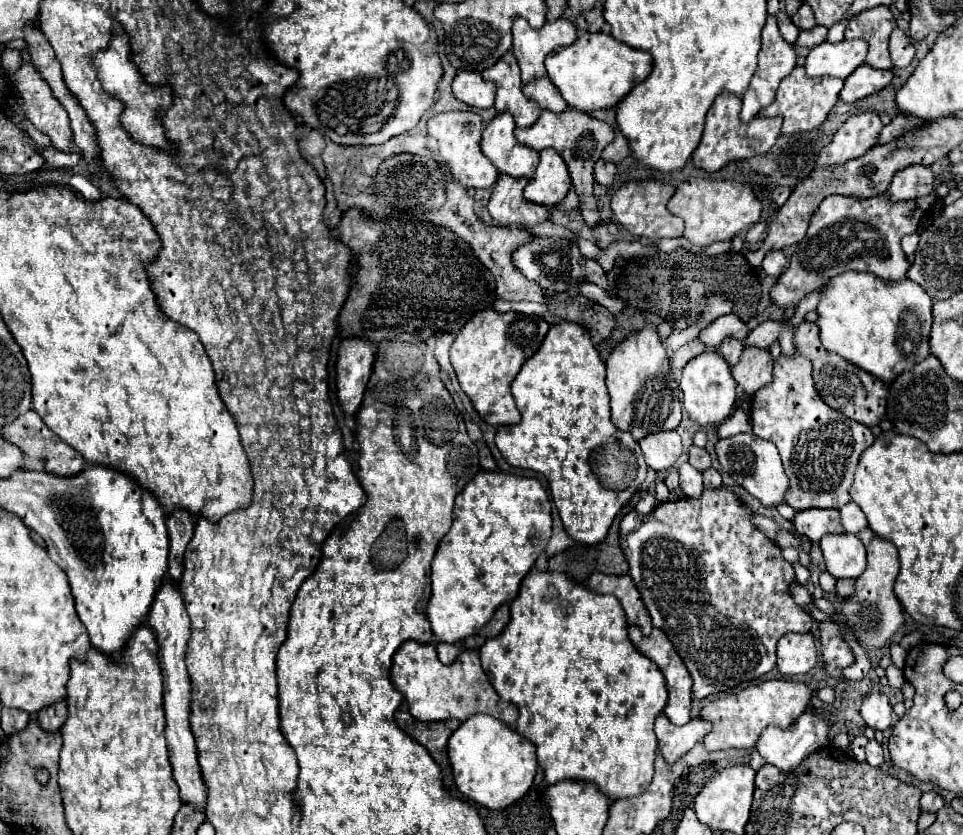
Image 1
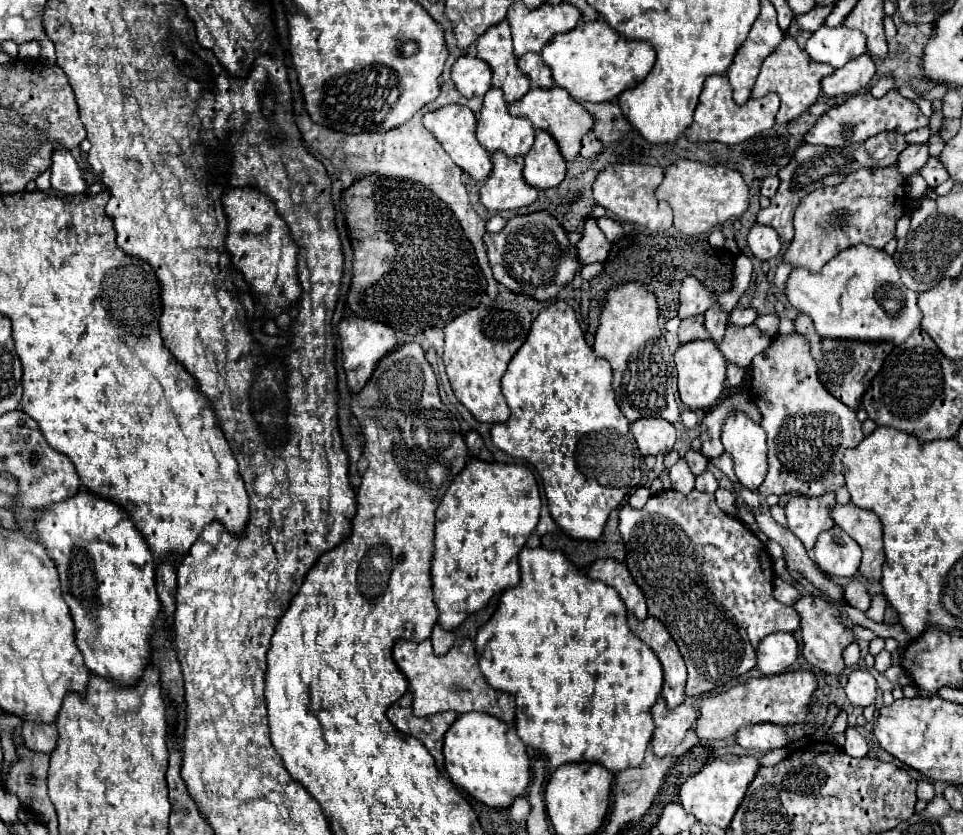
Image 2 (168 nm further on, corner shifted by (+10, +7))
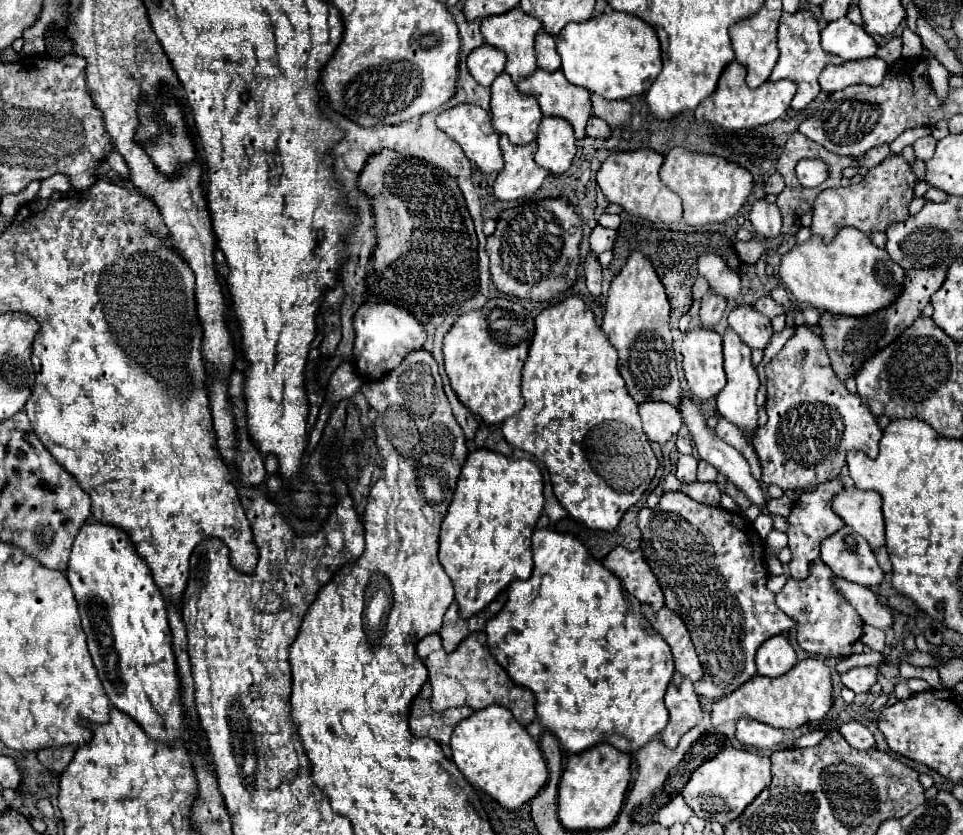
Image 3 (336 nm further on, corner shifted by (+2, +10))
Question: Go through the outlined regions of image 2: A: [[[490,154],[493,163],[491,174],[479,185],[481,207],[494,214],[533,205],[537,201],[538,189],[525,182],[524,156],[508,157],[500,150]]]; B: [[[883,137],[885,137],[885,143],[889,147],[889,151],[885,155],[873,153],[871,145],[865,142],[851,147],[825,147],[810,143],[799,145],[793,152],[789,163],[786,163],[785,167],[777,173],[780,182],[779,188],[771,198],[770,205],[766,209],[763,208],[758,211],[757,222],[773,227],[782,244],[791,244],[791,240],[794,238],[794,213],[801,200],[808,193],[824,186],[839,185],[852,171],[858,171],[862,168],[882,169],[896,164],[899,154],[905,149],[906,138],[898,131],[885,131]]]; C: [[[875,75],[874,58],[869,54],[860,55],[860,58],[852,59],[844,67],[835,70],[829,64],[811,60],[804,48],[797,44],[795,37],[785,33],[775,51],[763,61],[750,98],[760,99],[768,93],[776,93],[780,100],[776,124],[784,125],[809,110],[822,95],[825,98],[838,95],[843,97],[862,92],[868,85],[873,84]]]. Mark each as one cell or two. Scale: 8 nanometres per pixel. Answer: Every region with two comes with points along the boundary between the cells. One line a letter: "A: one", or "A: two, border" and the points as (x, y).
A: one
B: one
C: two, border (835, 70), (827, 74), (820, 81), (820, 91), (822, 94)

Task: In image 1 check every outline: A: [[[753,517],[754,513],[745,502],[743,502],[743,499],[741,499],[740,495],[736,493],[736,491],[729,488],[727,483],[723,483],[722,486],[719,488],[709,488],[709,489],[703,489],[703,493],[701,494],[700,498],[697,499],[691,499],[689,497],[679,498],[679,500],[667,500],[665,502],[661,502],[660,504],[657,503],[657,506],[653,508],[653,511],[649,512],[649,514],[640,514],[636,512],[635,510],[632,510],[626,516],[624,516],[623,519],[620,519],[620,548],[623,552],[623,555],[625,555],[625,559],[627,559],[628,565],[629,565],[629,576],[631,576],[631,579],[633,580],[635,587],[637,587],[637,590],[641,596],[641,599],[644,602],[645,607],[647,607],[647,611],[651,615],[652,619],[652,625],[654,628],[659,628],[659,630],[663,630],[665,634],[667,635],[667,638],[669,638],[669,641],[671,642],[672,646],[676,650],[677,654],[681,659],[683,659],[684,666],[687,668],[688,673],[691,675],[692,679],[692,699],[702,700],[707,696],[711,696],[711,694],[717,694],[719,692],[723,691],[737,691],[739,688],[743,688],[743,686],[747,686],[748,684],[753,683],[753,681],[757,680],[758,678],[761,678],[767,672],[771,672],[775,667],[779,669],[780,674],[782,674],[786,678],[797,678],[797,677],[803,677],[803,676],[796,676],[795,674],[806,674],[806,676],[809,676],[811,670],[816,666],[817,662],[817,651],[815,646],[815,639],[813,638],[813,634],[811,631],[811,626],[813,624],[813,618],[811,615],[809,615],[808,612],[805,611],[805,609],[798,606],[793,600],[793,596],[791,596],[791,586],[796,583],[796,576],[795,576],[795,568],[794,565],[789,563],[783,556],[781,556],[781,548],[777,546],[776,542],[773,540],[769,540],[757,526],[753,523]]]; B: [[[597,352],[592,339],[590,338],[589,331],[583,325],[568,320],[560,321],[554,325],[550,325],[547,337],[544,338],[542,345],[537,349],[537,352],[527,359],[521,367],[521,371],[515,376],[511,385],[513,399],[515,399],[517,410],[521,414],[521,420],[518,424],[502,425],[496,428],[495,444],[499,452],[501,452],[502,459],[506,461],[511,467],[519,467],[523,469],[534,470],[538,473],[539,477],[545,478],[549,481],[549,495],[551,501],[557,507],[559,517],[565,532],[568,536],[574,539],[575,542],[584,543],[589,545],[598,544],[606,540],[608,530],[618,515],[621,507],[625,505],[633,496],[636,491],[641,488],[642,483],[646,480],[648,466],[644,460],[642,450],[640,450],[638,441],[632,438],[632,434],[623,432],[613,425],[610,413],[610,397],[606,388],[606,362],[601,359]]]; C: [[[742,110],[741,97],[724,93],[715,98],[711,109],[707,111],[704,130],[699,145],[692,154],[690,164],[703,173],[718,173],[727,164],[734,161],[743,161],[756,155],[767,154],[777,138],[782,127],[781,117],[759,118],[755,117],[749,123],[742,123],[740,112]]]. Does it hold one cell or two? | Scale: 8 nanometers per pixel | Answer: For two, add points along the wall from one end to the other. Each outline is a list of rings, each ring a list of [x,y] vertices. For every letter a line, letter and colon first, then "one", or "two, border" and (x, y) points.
A: two, border (809, 632), (789, 631), (778, 640), (775, 649), (776, 666)
B: one
C: one

